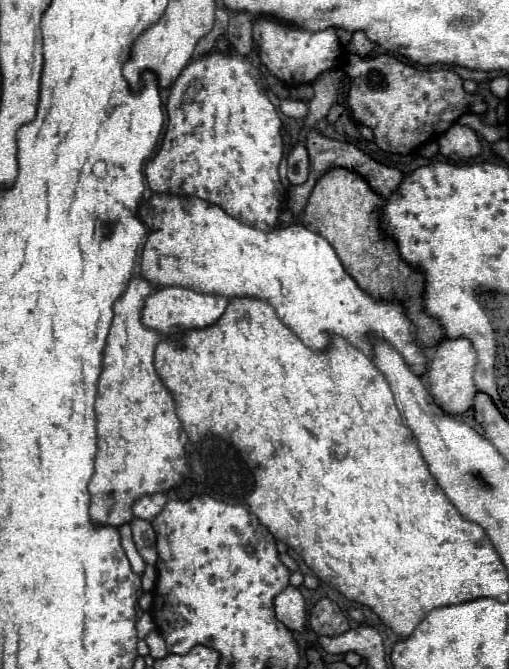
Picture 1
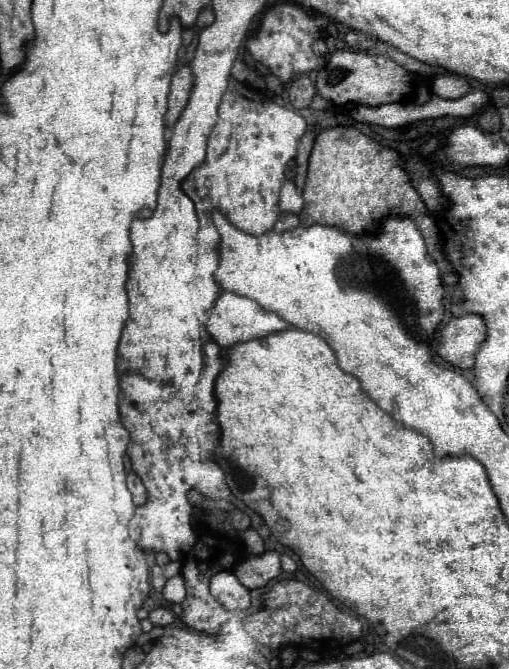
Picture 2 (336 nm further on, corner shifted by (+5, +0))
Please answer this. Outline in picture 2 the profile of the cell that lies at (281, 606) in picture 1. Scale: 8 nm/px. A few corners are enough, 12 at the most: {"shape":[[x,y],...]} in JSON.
{"shape":[[227,570],[211,576],[211,594],[227,610],[247,610],[249,590]]}

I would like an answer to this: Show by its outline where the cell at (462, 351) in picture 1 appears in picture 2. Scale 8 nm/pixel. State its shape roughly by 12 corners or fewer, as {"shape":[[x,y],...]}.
{"shape":[[483,316],[445,324],[437,354],[457,368],[473,368],[485,338]]}

